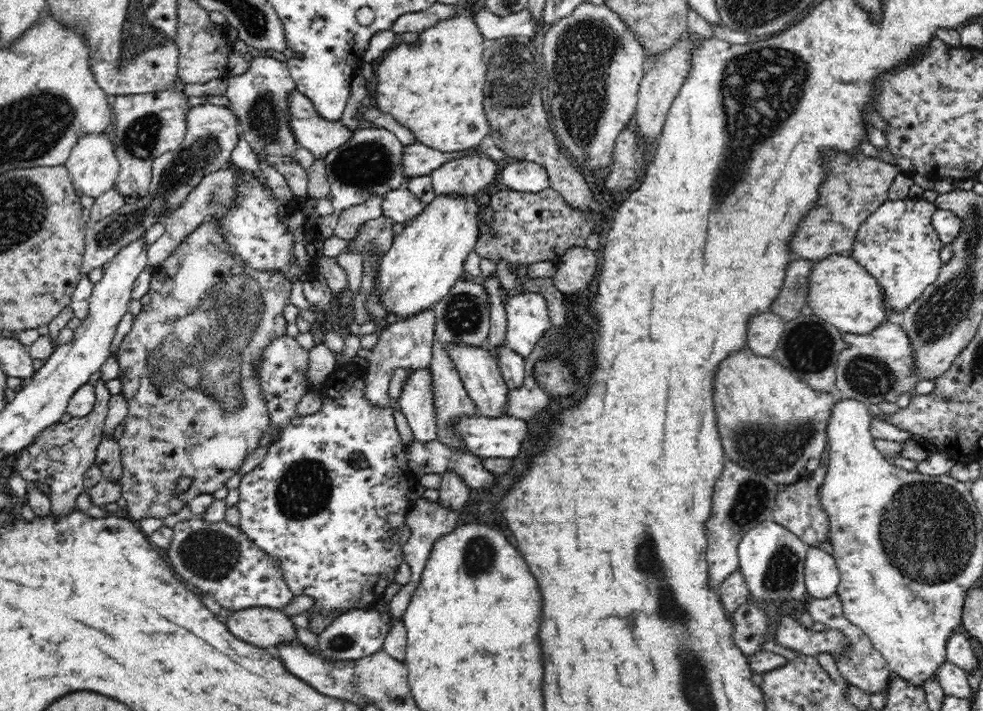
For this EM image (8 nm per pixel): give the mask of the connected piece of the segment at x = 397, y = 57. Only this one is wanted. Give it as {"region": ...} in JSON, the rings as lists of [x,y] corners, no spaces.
{"region":[[[462,11],[457,17],[442,20],[434,28],[428,28],[420,34],[418,44],[400,43],[395,49],[390,50],[377,62],[376,76],[376,104],[382,112],[392,114],[402,126],[410,128],[414,132],[418,143],[435,148],[440,152],[464,151],[475,148],[489,141],[488,134],[491,131],[488,117],[484,108],[484,90],[487,76],[486,64],[484,64],[483,50],[485,39],[476,27],[474,13]]]}

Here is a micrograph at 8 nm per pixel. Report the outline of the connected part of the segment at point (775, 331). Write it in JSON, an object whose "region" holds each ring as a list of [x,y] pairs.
{"region":[[[772,311],[753,316],[748,323],[747,346],[756,356],[772,357],[786,321]]]}

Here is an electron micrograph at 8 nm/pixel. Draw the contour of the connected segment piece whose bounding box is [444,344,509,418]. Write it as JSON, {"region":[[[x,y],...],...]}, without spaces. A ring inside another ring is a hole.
{"region":[[[448,344],[448,346],[444,346],[444,351],[450,357],[450,361],[454,363],[456,371],[460,375],[460,381],[462,381],[468,396],[476,405],[477,412],[490,418],[504,416],[509,388],[502,376],[496,358],[489,353],[488,348],[470,344]]]}

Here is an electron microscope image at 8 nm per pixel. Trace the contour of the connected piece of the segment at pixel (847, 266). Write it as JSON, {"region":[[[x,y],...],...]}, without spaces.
{"region":[[[830,255],[814,265],[809,276],[807,304],[813,314],[843,333],[867,335],[890,320],[895,310],[887,306],[885,292],[878,281],[852,256]]]}

